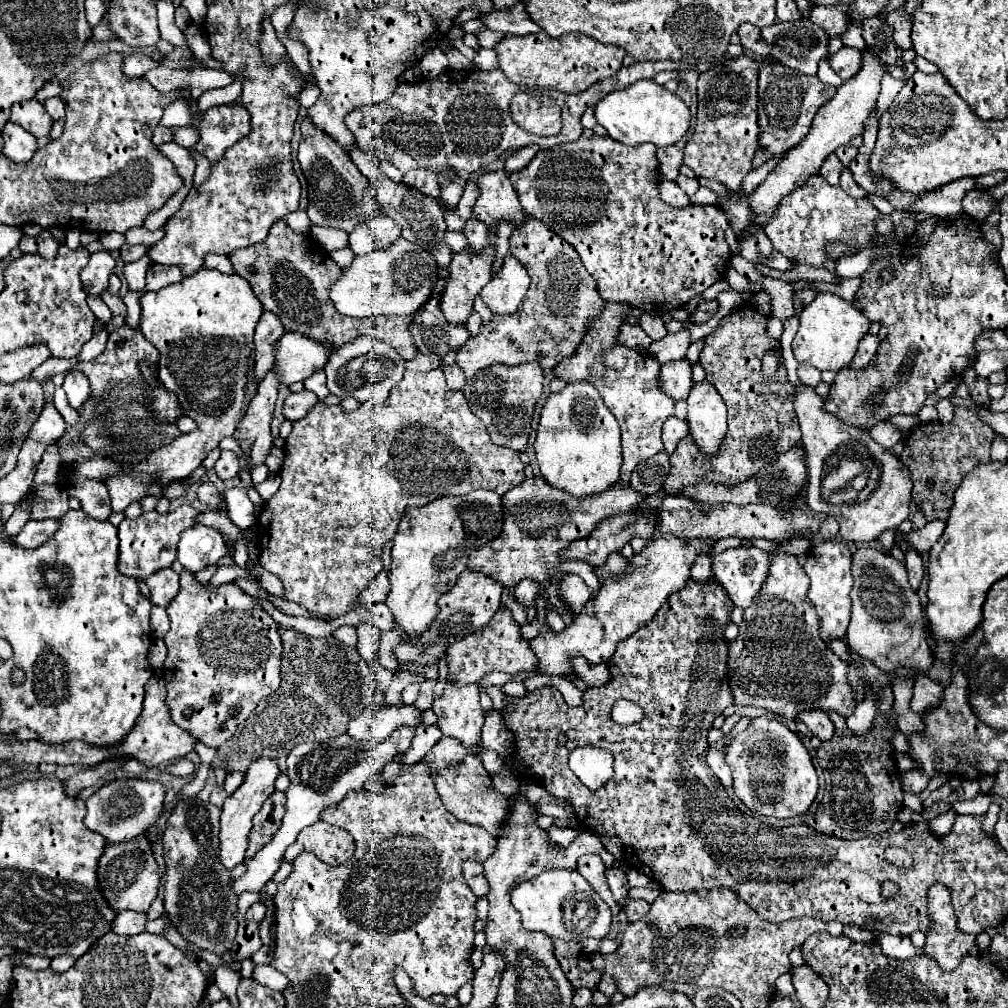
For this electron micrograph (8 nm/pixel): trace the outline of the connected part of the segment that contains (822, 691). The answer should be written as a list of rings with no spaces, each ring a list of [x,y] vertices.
[[[771,552],[771,562],[773,566],[769,568],[769,578],[765,580],[765,586],[761,588],[761,594],[757,594],[757,598],[753,598],[753,606],[749,606],[749,610],[743,612],[743,622],[739,626],[739,636],[735,642],[731,642],[729,646],[729,684],[731,684],[731,692],[735,696],[735,702],[737,704],[747,704],[747,706],[759,706],[759,708],[765,708],[777,716],[783,716],[783,718],[797,718],[799,712],[803,710],[823,710],[823,712],[837,712],[841,716],[849,717],[853,714],[853,710],[857,706],[857,700],[853,696],[853,688],[847,680],[847,670],[849,670],[849,664],[845,660],[841,660],[839,656],[833,654],[833,650],[821,640],[819,636],[819,616],[815,614],[815,606],[813,602],[809,600],[807,596],[807,590],[809,590],[809,578],[807,574],[803,572],[803,568],[799,566],[797,562],[797,556],[789,556],[789,554],[781,554],[781,552]]]

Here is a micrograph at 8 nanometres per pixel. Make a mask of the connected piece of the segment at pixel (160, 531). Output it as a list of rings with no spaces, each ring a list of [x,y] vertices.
[[[189,504],[167,512],[143,512],[139,518],[129,520],[125,518],[117,528],[119,528],[119,570],[125,576],[133,578],[147,578],[163,568],[171,568],[171,564],[177,560],[177,542],[179,534],[191,526],[197,524],[197,516],[201,512]]]

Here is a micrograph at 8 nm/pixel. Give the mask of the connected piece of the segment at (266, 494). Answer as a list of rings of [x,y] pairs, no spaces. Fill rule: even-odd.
[[[269,474],[269,478],[265,480],[265,482],[261,482],[261,484],[257,484],[255,488],[257,488],[257,492],[267,500],[267,498],[271,498],[273,494],[275,494],[275,490],[277,490],[277,486],[279,486],[279,474]]]

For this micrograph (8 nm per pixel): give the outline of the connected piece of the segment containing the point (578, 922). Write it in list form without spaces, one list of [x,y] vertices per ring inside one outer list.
[[[553,868],[521,882],[511,892],[511,904],[521,914],[525,930],[545,932],[551,938],[581,942],[585,938],[603,938],[611,930],[611,908],[577,870]]]

